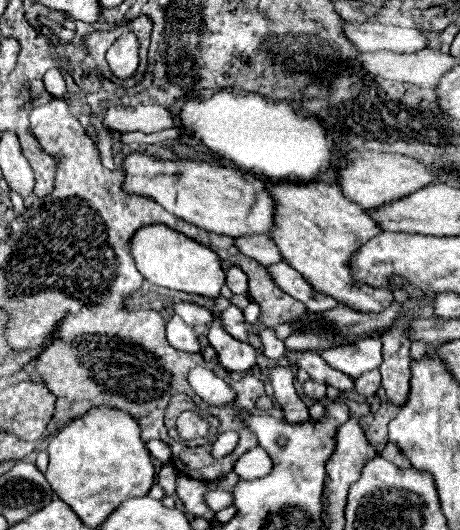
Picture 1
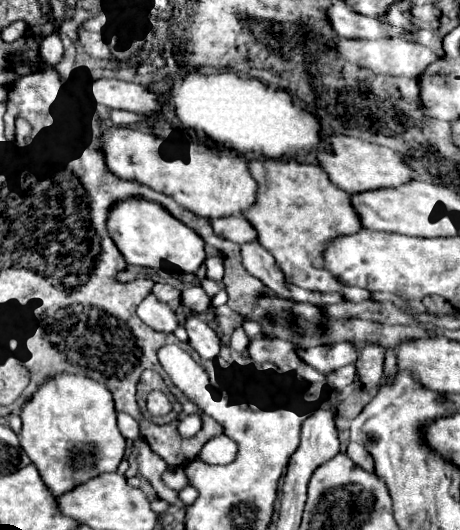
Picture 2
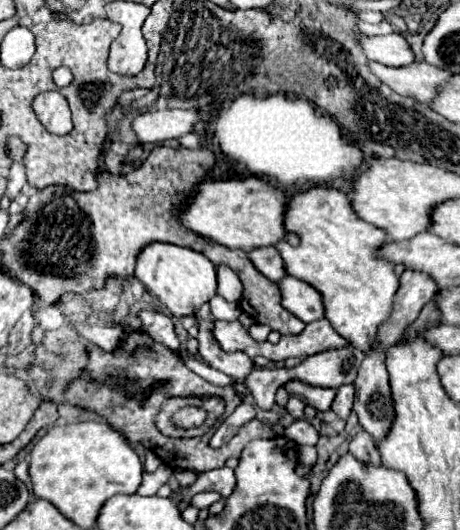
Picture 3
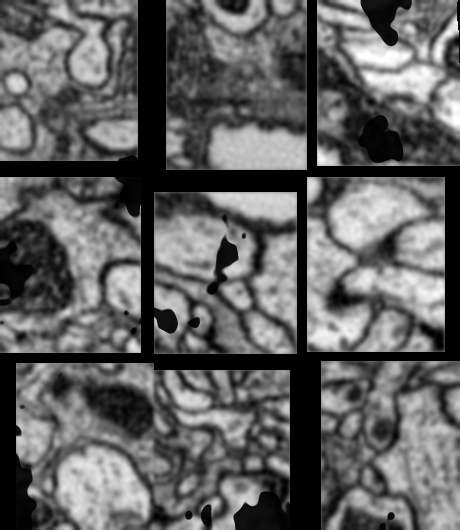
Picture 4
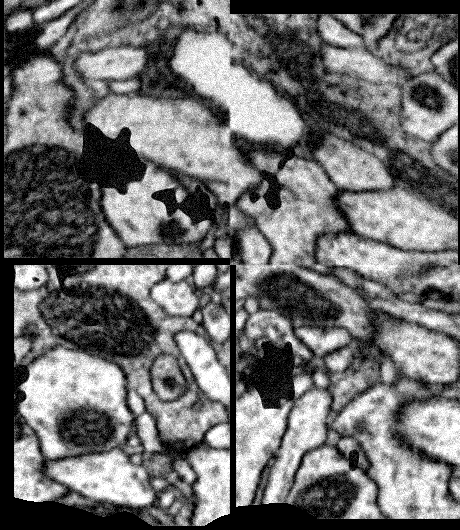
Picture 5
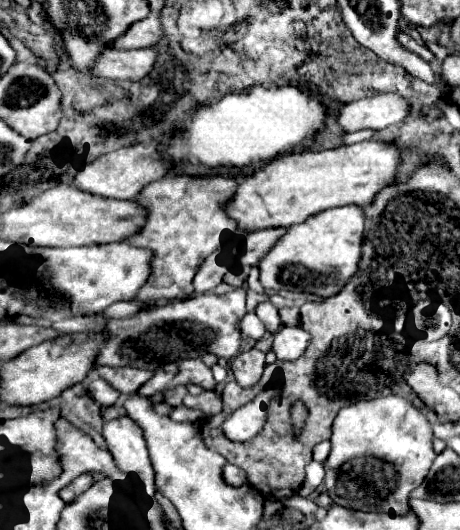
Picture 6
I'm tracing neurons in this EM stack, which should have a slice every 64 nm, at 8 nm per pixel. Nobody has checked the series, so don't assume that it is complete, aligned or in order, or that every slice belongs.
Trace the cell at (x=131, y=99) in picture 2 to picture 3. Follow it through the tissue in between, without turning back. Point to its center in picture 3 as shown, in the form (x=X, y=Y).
(x=150, y=127)

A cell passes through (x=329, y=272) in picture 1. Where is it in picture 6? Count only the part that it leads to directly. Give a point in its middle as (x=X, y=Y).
(x=185, y=224)

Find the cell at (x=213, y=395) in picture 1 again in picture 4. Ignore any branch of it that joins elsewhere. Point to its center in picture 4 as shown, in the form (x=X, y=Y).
(x=157, y=423)

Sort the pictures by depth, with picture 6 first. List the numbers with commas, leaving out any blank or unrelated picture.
6, 5, 2, 1, 4, 3

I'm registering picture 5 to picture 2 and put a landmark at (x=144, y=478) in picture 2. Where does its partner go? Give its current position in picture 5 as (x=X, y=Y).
(x=151, y=453)

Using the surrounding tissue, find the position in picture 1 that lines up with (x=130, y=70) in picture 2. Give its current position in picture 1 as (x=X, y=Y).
(x=130, y=91)

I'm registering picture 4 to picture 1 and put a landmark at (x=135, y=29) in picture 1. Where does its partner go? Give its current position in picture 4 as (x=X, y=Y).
(x=101, y=37)

